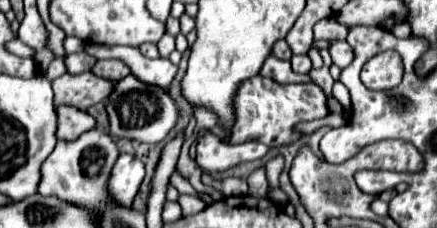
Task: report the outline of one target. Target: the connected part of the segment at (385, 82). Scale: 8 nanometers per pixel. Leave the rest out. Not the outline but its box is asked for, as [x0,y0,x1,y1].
[361,50,403,90]

